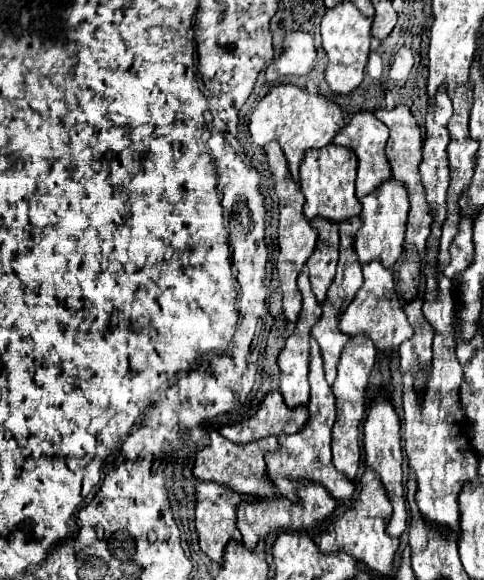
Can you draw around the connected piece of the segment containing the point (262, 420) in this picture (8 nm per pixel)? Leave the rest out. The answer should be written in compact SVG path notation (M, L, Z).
M277 390L267 392L259 402L259 410L239 422L227 426L227 438L233 442L251 442L257 438L265 438L269 434L293 434L299 432L307 422L307 408L287 408L281 394Z

